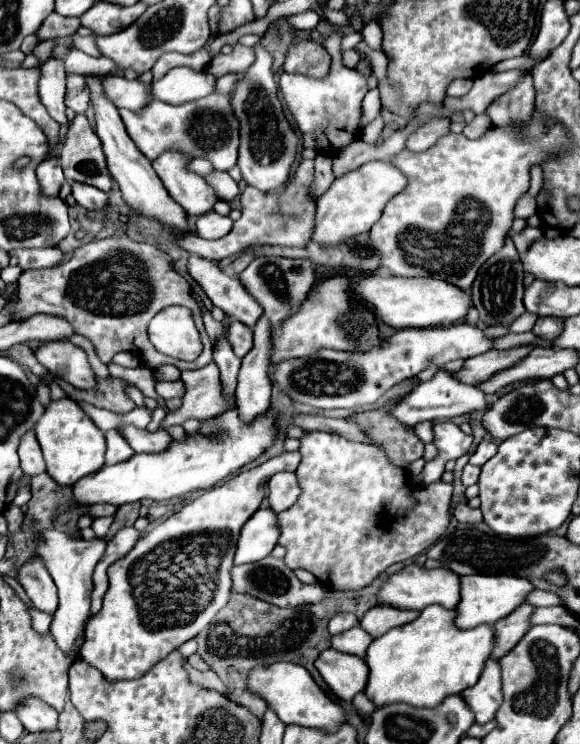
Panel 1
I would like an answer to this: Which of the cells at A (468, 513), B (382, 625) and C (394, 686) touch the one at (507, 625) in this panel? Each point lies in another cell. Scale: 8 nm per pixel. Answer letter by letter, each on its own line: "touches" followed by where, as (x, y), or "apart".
A: apart
B: apart
C: touches (494, 640)

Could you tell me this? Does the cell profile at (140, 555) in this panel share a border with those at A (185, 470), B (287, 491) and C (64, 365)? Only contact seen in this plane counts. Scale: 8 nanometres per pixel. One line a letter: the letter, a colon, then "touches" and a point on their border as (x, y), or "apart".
A: touches (226, 478)
B: touches (273, 475)
C: apart

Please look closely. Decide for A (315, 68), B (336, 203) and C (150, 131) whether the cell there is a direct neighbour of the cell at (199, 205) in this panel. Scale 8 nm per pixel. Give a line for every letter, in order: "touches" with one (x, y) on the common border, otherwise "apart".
A: apart
B: apart
C: touches (175, 150)

